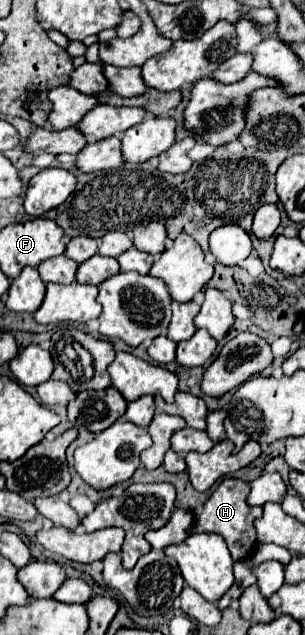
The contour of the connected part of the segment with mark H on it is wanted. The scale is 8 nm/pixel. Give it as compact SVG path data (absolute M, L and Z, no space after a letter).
M235 477L223 479L219 483L219 487L211 493L211 497L203 503L203 507L199 511L195 511L195 525L191 527L191 533L201 533L201 531L203 533L219 533L227 541L229 551L235 561L249 557L257 543L253 521L263 515L263 509L247 505L247 495L249 495L249 485L245 481L235 479Z

